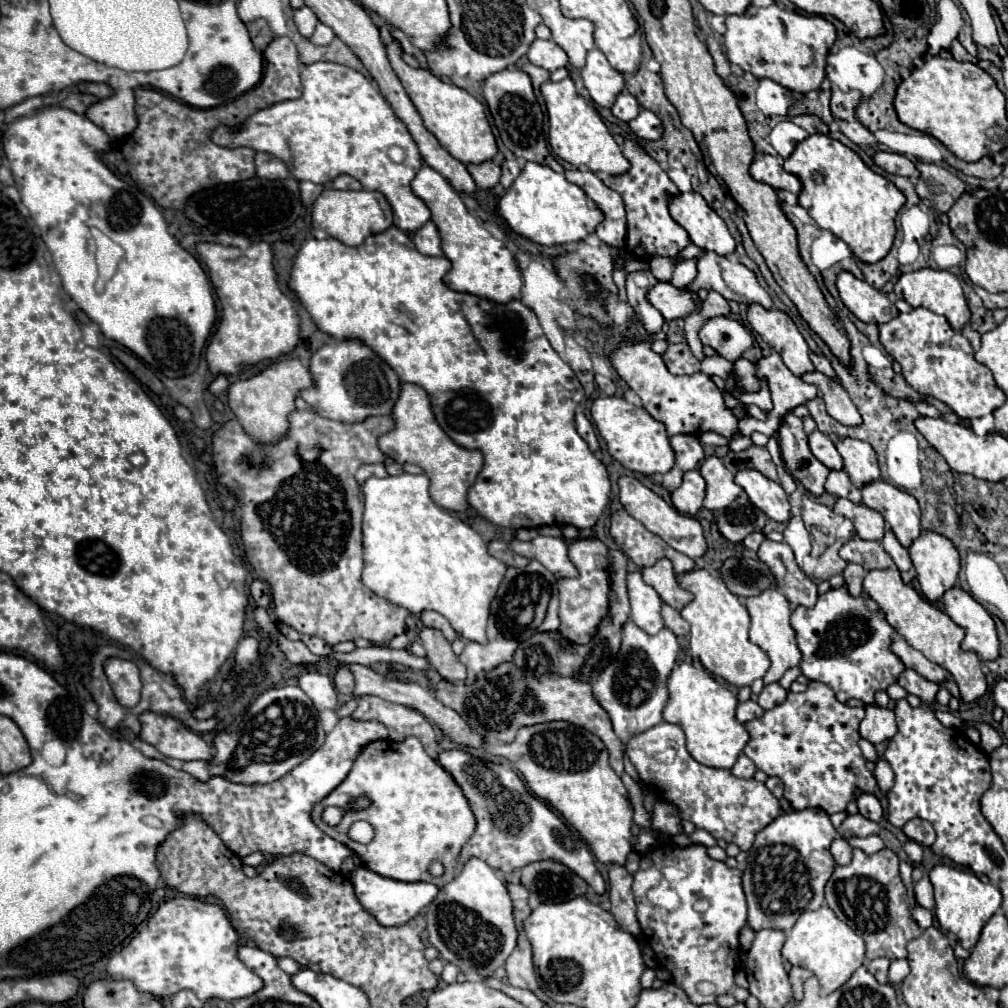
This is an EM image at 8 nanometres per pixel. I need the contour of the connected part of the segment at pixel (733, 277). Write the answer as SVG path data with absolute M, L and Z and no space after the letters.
M702 252L698 258L698 276L692 284L692 292L700 288L716 290L726 300L744 304L758 302L764 308L772 308L768 292L758 284L756 274L732 256L720 256L716 252Z

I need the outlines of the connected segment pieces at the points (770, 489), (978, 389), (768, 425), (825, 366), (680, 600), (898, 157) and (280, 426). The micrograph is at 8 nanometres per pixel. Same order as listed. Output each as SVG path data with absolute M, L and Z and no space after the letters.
M752 468L736 472L734 480L738 486L744 488L744 492L752 500L752 504L756 504L756 508L760 508L772 520L786 522L790 518L788 496L778 482L766 478L764 474L760 474Z
M916 308L900 314L886 324L880 324L880 342L886 352L902 366L906 382L920 394L934 396L954 410L960 418L980 418L992 414L1006 400L1004 392L996 386L992 372L974 360L974 350L968 338L954 330L944 316Z
M772 352L770 356L762 356L756 362L756 378L768 382L774 410L768 414L768 418L764 422L738 424L738 434L744 434L744 436L750 436L754 432L762 432L766 436L776 434L778 426L788 410L818 396L818 388L812 384L806 384L800 376L792 374L786 368L786 364L782 362L778 352Z
M810 352L810 360L812 360L812 364L814 364L814 368L816 368L818 372L822 372L822 374L826 374L826 376L830 376L830 378L836 378L830 362L828 362L824 356L820 356L820 354L816 354L816 352Z
M668 558L658 560L654 566L642 568L642 576L644 576L646 584L650 584L658 592L658 596L676 610L682 610L694 598L692 592L686 592L678 584L672 562Z
M878 152L874 156L874 162L886 170L888 174L896 174L896 176L906 176L906 178L912 178L912 180L918 180L920 178L920 172L918 168L914 166L914 162L902 154L896 154L896 152Z
M280 358L274 360L270 366L260 370L258 374L236 380L228 388L228 406L244 426L244 430L258 442L274 442L278 440L286 428L286 416L296 408L294 398L302 388L312 386L312 376L308 366L304 366L298 358Z

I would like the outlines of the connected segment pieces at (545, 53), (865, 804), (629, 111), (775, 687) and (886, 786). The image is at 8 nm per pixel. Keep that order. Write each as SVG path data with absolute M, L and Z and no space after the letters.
M536 38L530 46L530 52L528 52L528 58L532 64L548 70L548 72L554 72L562 66L568 66L568 56L566 52L554 42L554 40L540 40Z
M864 792L864 794L858 796L856 802L858 802L858 810L860 810L860 814L866 816L868 820L878 822L878 820L882 818L882 804L880 804L880 800L878 800L874 794Z
M624 90L616 98L616 102L612 106L612 114L616 118L624 120L624 122L630 122L632 118L636 118L640 114L640 104L638 104L638 100L628 90Z
M766 684L764 690L760 692L758 696L758 704L764 708L764 710L770 710L778 704L782 704L786 700L786 690L780 686L780 684Z
M880 758L880 760L876 762L874 776L876 776L878 786L880 786L880 790L882 790L882 792L888 792L888 790L892 788L892 784L894 784L894 774L892 774L892 768L890 768L890 764L888 764L886 760L882 760L882 758Z

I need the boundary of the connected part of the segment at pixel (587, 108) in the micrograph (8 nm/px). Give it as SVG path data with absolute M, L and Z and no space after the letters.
M564 78L560 82L544 82L542 84L542 96L546 100L548 108L548 118L550 118L550 132L548 132L548 142L554 150L554 154L572 166L580 168L584 164L592 172L606 172L606 174L624 174L630 164L624 158L620 146L608 132L606 124L602 122L600 114L596 112L594 106L590 106L578 92L572 82L572 78Z

